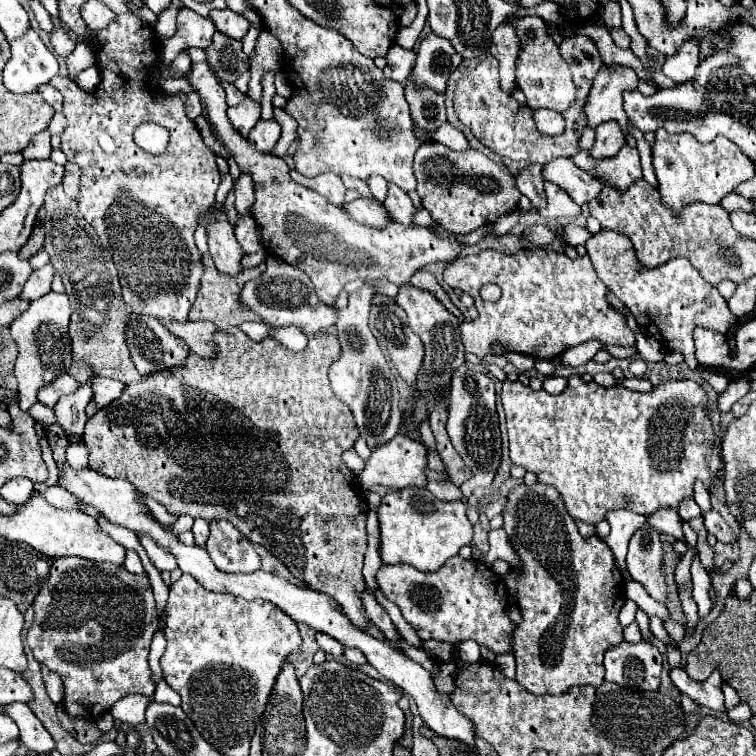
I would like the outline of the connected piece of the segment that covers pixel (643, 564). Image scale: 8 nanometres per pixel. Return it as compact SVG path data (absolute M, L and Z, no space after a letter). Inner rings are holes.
M648 528L634 532L628 546L628 570L632 578L640 582L654 600L664 602L666 584L664 574L660 570L660 558L662 558L660 534Z

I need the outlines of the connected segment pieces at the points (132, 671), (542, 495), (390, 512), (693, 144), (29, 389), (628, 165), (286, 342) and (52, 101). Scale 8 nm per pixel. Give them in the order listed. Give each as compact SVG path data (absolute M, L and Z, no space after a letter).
M76 556L54 558L48 580L34 598L34 620L28 630L28 646L34 658L58 672L64 682L64 710L70 716L96 720L108 712L112 704L128 694L154 694L154 682L150 680L148 652L156 632L156 604L150 588L148 574L132 574L124 566L96 564Z
M536 482L534 486L526 486L526 484L520 484L516 486L510 494L508 494L508 504L504 508L504 530L508 532L518 556L522 558L522 564L524 564L524 572L520 576L516 574L508 574L506 576L506 586L508 586L508 592L514 594L518 598L518 606L520 606L520 614L524 616L522 624L518 624L516 632L514 632L514 656L516 656L516 680L528 690L528 692L534 692L534 694L564 694L568 692L572 686L584 686L584 684L590 684L590 686L600 686L604 682L604 666L602 666L602 658L604 658L604 652L606 648L610 646L618 646L622 642L622 626L618 622L618 612L626 600L624 596L624 582L620 582L620 572L616 568L616 562L614 562L614 554L612 550L598 538L588 538L584 540L572 520L572 516L566 512L566 506L562 504L562 498L558 496L558 492L546 484L540 484Z
M402 488L388 492L378 508L380 558L384 564L410 564L418 570L434 572L448 558L472 542L472 524L462 500L434 500L426 488Z
M658 130L652 156L662 200L674 212L680 212L686 204L692 202L720 202L726 194L732 192L734 186L754 176L754 162L724 136L702 144L690 134L666 134L664 130Z
M48 292L40 300L34 300L26 312L22 312L18 318L12 320L10 330L12 338L18 344L18 358L14 366L14 376L18 380L18 396L20 396L20 408L28 412L32 404L36 404L36 392L38 388L50 384L56 376L64 372L72 364L72 352L70 352L70 338L68 338L68 322L70 322L70 302L66 294Z
M628 144L622 146L618 156L608 158L608 160L594 160L590 156L590 150L582 150L574 156L574 164L600 176L606 184L618 186L620 190L626 190L632 182L642 178L638 150L628 146Z
M286 326L286 328L270 328L270 338L280 342L282 346L290 348L290 350L302 350L308 342L306 334L302 330L296 330L292 326Z
M46 84L46 86L42 86L42 88L38 88L38 92L40 92L40 96L56 110L56 112L60 112L62 110L62 94L60 92L56 92L50 84Z

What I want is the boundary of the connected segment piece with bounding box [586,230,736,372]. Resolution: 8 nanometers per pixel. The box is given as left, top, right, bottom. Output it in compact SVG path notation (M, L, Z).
M602 230L600 234L592 236L586 242L586 250L600 280L630 308L640 328L654 336L666 350L682 352L692 372L698 372L700 368L694 356L694 328L704 326L726 334L736 322L736 316L728 310L720 292L708 284L686 258L674 258L668 264L652 270L640 268L628 236L610 230Z

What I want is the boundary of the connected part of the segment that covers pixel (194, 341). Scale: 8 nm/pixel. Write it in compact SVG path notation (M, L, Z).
M160 320L174 336L182 338L190 350L194 350L198 356L208 358L216 354L216 344L212 340L212 334L216 332L216 326L206 320L188 320L186 324L178 324L176 320Z

